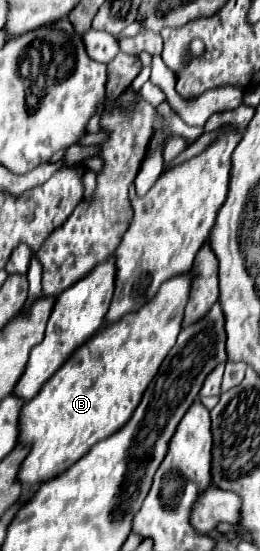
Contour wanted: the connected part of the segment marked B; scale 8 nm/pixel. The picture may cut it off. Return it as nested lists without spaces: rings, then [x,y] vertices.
[[[191,273],[167,279],[145,307],[101,327],[75,349],[69,361],[41,387],[37,397],[23,405],[19,441],[31,445],[31,451],[19,471],[21,483],[35,485],[53,479],[79,461],[95,443],[107,439],[129,421],[147,385],[157,375],[161,361],[175,345],[189,301],[191,281]]]

